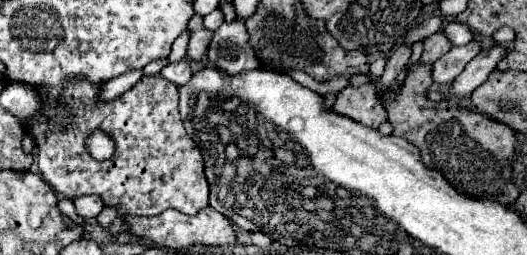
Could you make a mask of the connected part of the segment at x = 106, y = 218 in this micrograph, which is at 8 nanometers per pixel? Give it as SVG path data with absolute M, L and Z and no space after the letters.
M106 206L96 219L100 225L108 228L116 216L118 216L118 208L116 208L116 206Z

